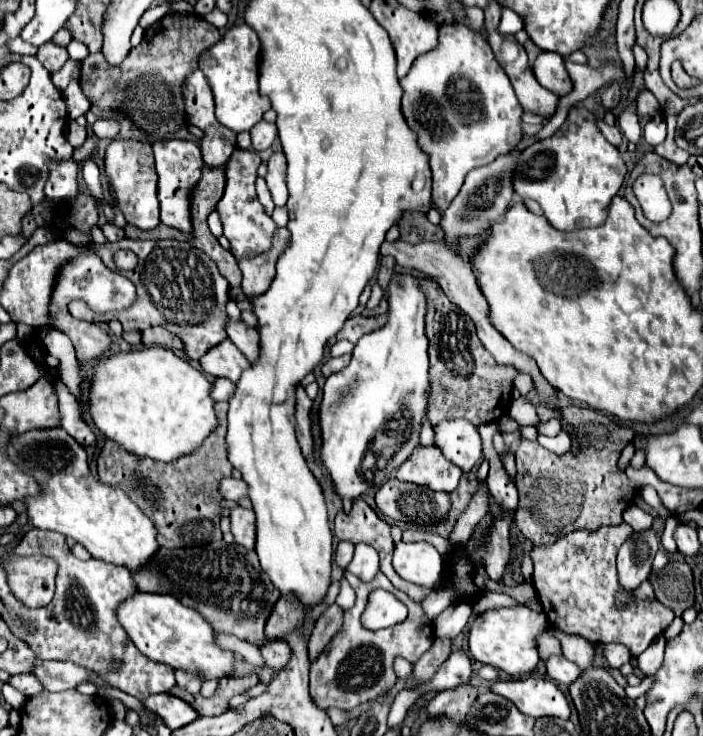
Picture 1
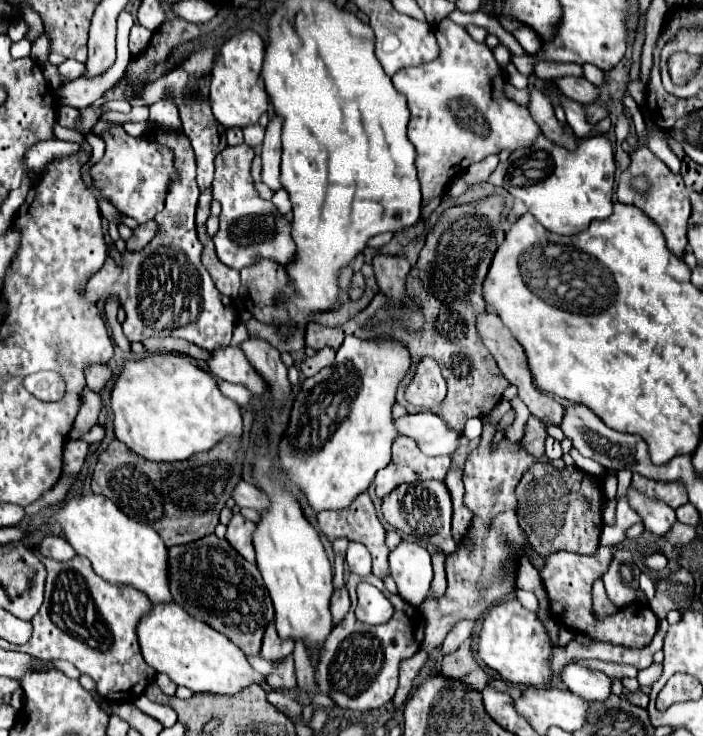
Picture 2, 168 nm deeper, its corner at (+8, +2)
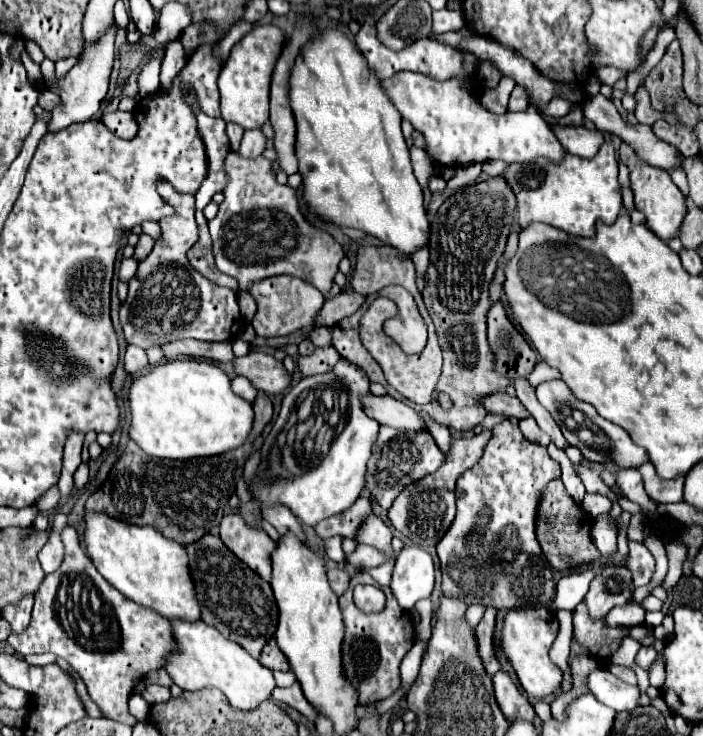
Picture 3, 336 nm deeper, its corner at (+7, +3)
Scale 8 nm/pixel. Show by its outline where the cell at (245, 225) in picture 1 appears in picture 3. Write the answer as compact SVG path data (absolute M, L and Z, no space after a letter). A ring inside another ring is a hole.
M232 152L226 158L228 184L224 188L224 202L216 218L208 222L212 236L212 252L220 272L238 280L240 290L248 292L252 282L268 276L288 274L316 286L324 296L330 292L338 262L344 252L342 246L324 230L314 228L302 214L296 188L278 184L272 176L272 164L264 156L246 160Z

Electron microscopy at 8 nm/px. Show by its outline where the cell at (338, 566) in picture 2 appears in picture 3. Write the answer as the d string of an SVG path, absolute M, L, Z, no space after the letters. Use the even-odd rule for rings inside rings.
M336 536L336 538L328 538L324 540L324 548L326 548L326 556L334 562L344 562L344 552L342 552L342 538Z

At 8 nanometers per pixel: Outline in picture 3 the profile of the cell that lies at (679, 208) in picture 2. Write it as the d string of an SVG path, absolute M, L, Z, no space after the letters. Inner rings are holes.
M622 144L620 150L620 160L628 166L630 170L630 180L632 180L632 192L634 192L634 204L636 204L636 210L640 210L644 216L646 216L646 226L662 240L668 240L672 236L676 236L680 224L682 224L682 218L686 214L686 198L684 194L678 190L678 186L672 182L670 174L660 170L660 168L652 168L650 164L642 162L636 152L628 146L628 144Z

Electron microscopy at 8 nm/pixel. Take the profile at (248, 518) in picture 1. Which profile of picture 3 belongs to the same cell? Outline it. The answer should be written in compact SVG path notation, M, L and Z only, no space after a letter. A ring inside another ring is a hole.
M228 514L220 522L220 540L232 550L248 568L256 570L260 578L270 582L272 552L276 542L256 528L250 528L238 514Z

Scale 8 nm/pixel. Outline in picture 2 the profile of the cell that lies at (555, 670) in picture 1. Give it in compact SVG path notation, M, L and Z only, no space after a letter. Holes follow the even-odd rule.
M567 663L561 671L561 681L571 693L587 701L605 701L611 695L611 679L595 669Z

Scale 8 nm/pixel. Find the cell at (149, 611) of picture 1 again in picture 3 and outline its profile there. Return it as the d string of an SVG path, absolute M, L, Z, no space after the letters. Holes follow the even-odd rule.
M174 620L174 638L178 642L178 650L168 658L168 674L172 676L174 684L182 690L198 692L204 688L218 688L224 692L228 704L234 710L254 710L260 702L268 700L272 690L276 688L272 670L262 666L256 658L252 658L244 648L236 642L224 638L216 628L200 622L184 622Z

